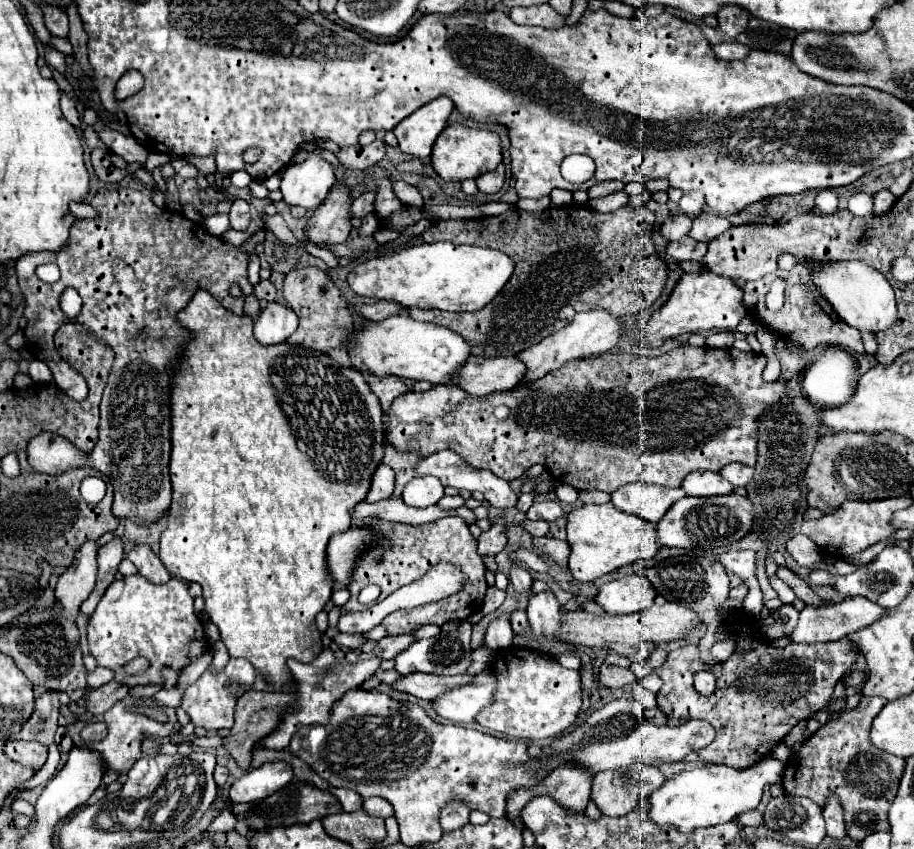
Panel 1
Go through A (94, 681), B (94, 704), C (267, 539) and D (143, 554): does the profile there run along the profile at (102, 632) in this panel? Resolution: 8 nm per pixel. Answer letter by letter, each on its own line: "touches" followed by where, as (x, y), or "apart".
A: touches (109, 669)
B: touches (122, 682)
C: touches (180, 579)
D: touches (150, 581)

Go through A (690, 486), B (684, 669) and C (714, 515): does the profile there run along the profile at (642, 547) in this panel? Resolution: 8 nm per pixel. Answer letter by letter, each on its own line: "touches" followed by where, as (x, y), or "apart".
A: apart
B: apart
C: touches (657, 536)

